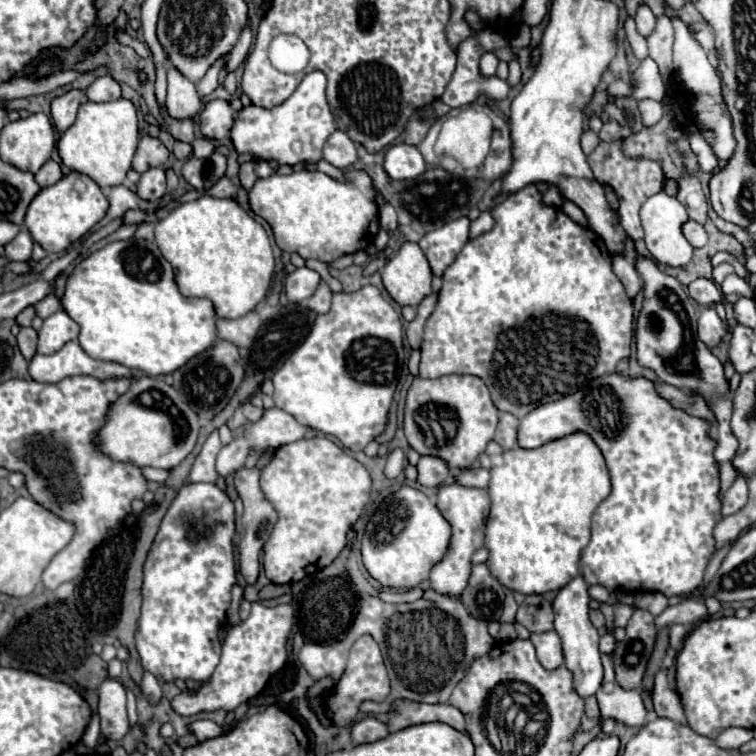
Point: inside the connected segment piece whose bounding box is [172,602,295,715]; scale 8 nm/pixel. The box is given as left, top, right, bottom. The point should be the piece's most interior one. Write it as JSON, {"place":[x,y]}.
{"place":[253,650]}

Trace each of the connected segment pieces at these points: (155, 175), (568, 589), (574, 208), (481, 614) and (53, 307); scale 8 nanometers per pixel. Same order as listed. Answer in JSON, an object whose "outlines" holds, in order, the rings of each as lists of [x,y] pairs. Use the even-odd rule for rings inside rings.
{"outlines":[[[[162,167],[148,169],[140,175],[138,181],[138,195],[146,201],[160,201],[166,193],[166,171]]],[[[576,575],[566,587],[560,589],[558,597],[554,599],[554,629],[562,639],[562,649],[564,649],[564,665],[566,669],[572,671],[574,675],[574,689],[580,697],[592,697],[602,685],[604,669],[600,663],[600,651],[598,651],[598,629],[590,623],[588,619],[588,585],[582,579],[582,575]]],[[[564,201],[562,211],[564,211],[570,219],[574,219],[576,223],[580,223],[580,225],[586,225],[586,227],[588,227],[588,217],[586,217],[586,215],[584,215],[584,211],[582,211],[578,205],[574,205],[572,201]]],[[[484,563],[472,567],[470,583],[462,591],[460,599],[472,617],[482,621],[500,621],[504,587],[490,575]]],[[[50,293],[46,299],[38,301],[38,303],[34,305],[34,309],[36,309],[36,315],[38,315],[38,317],[46,319],[46,317],[50,317],[52,313],[56,313],[56,311],[60,309],[60,301],[54,297],[54,293]]]]}

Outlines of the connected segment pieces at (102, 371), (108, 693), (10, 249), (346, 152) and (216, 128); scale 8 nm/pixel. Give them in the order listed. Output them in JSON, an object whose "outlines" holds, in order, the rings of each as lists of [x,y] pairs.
{"outlines":[[[[78,341],[66,343],[60,351],[52,355],[36,353],[28,367],[34,381],[40,383],[58,383],[72,375],[90,375],[96,379],[126,379],[132,377],[132,371],[120,363],[108,363],[92,359]]],[[[106,679],[100,685],[98,713],[100,713],[100,733],[106,739],[120,741],[128,733],[130,725],[126,713],[126,689],[118,679]]],[[[22,229],[22,231],[4,247],[4,251],[6,251],[6,257],[8,257],[10,261],[30,261],[30,257],[32,257],[32,245],[34,245],[32,235],[28,233],[28,229]]],[[[336,129],[328,137],[328,141],[324,145],[324,159],[328,163],[332,163],[334,167],[338,167],[338,169],[346,169],[346,167],[354,165],[354,161],[358,159],[356,157],[356,145],[354,145],[354,141],[344,131]]],[[[210,101],[204,105],[200,113],[200,133],[206,139],[224,139],[228,137],[234,123],[234,109],[228,101]]]]}

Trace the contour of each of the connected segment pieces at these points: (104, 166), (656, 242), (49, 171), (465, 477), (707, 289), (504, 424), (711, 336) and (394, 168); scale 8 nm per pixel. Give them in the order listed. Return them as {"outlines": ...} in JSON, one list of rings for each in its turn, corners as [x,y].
{"outlines":[[[[122,97],[108,103],[82,101],[74,125],[60,137],[58,151],[66,167],[88,175],[100,187],[112,187],[124,183],[138,141],[138,115],[132,101]]],[[[656,193],[652,197],[648,197],[640,209],[640,219],[642,219],[642,227],[644,227],[644,241],[646,247],[650,251],[650,255],[664,265],[674,265],[674,267],[684,267],[690,263],[692,259],[692,251],[694,247],[684,239],[682,235],[682,225],[688,221],[688,213],[684,209],[684,205],[676,199],[670,197],[666,193]]],[[[48,159],[48,161],[42,165],[42,169],[36,173],[36,183],[38,183],[40,187],[50,187],[50,185],[54,185],[56,181],[60,181],[62,177],[64,177],[62,167],[60,167],[56,161]]],[[[462,469],[458,475],[456,475],[456,483],[464,485],[464,487],[488,487],[488,481],[490,481],[490,473],[488,469]]],[[[698,279],[690,285],[690,295],[700,303],[700,305],[712,305],[722,299],[720,287],[712,279]]],[[[500,413],[500,421],[498,421],[498,427],[496,427],[494,441],[498,445],[502,445],[504,449],[516,447],[516,431],[518,431],[518,425],[520,425],[520,421],[514,415]]],[[[710,307],[704,309],[698,317],[698,337],[712,349],[722,341],[724,333],[726,333],[726,325],[718,317],[718,313]]],[[[396,143],[386,151],[384,169],[390,175],[390,179],[400,181],[400,179],[414,179],[422,175],[426,163],[422,159],[422,153],[414,145]]]]}

